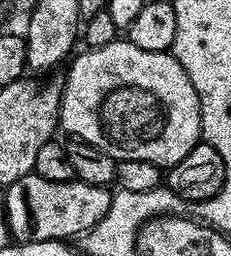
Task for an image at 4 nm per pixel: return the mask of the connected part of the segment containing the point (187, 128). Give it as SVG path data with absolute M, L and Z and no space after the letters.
M126 41L87 47L81 51L70 60L66 68L67 79L62 80L59 127L67 130L68 136L109 153L109 157L116 161L149 161L160 169L169 169L181 161L181 157L200 142L199 98L193 89L193 81L189 81L174 54L137 49L137 45Z

